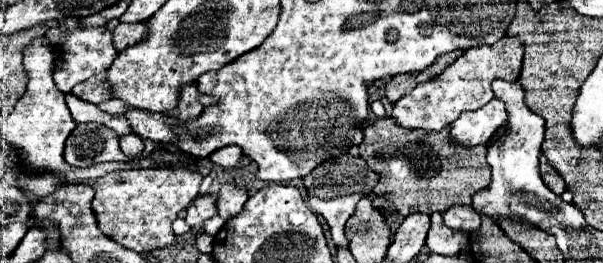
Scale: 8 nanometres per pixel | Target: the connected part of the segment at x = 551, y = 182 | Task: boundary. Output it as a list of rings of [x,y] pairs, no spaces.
[[[540,156],[540,176],[542,176],[544,184],[546,184],[552,192],[556,192],[558,196],[564,194],[564,190],[566,190],[564,180],[562,180],[560,174],[558,174],[550,164],[548,164],[548,160],[546,160],[544,156]]]

